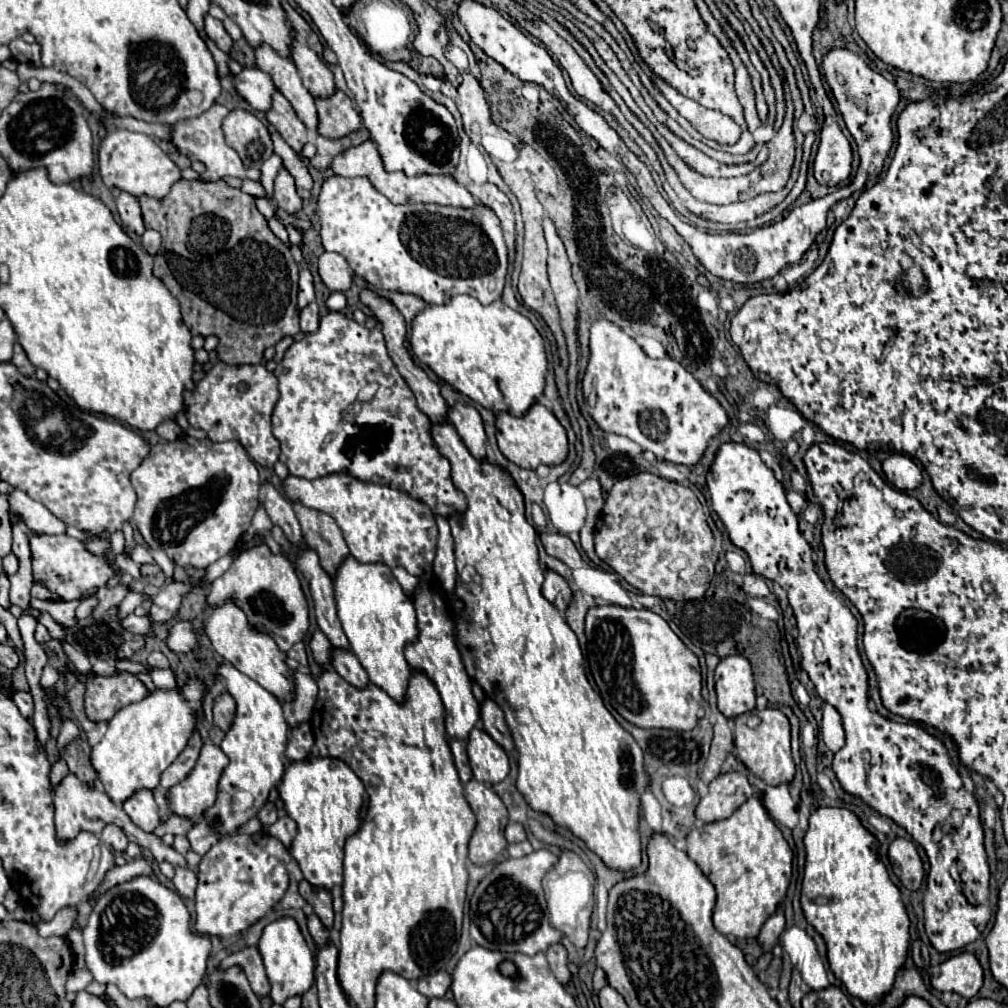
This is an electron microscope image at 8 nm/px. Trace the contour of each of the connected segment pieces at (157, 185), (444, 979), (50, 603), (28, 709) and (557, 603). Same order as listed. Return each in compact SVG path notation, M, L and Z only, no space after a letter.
M113 130L103 138L99 148L99 174L105 186L115 186L135 198L143 194L149 198L165 198L171 186L181 178L175 162L153 142L153 138L129 130Z
M437 972L431 976L423 976L417 982L417 990L427 998L441 998L447 994L451 986L451 976L447 972Z
M32 598L30 606L34 609L49 612L63 628L75 624L75 608L79 602L57 602L57 600L40 600Z
M13 690L13 700L25 718L33 716L33 698L25 690Z
M547 570L545 574L545 582L543 582L543 596L561 612L565 614L565 610L571 604L571 588L567 586L567 582L553 570Z

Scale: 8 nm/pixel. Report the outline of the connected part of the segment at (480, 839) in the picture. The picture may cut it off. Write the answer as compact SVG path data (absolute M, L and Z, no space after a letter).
M477 780L465 784L465 798L477 816L477 828L469 842L469 860L475 866L485 866L507 848L507 808L487 784Z

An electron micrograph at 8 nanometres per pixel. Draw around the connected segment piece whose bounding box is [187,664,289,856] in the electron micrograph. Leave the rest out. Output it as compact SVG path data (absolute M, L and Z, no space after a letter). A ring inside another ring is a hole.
M223 664L219 668L221 676L225 678L227 692L237 702L237 714L233 720L231 730L225 734L221 742L221 750L229 758L229 766L223 770L219 780L219 794L211 808L205 810L201 818L197 818L187 832L187 840L191 842L191 850L197 854L207 854L211 846L215 846L221 836L235 834L243 824L259 814L263 804L269 798L269 790L283 778L285 772L285 748L287 748L287 734L289 726L283 720L281 702L259 686L255 680L247 678L231 664Z

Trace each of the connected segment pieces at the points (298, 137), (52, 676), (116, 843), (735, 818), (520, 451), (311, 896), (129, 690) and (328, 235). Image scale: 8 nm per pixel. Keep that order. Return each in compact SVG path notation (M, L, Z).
M277 92L277 94L273 96L273 108L271 108L265 116L267 116L267 120L273 124L273 128L275 128L277 132L281 132L283 140L285 140L295 152L301 152L301 148L303 148L305 142L307 142L307 134L305 134L307 128L305 128L305 124L297 118L293 106L289 104L289 100L287 100L281 92Z
M47 664L43 668L43 673L41 677L41 685L47 689L48 687L54 686L55 683L59 680L60 675L56 669L51 665Z
M105 826L101 838L103 838L115 852L125 852L127 842L129 842L127 836L125 836L125 832L123 832L119 826Z
M757 796L743 802L729 818L699 824L687 834L687 856L717 890L713 924L725 936L755 938L763 922L785 898L793 852Z
M533 404L531 410L521 418L511 416L509 412L499 412L495 426L497 426L497 444L503 456L525 470L535 470L539 464L557 466L565 462L569 456L567 432L559 424L555 414L549 412L543 404Z
M301 880L299 882L299 894L313 906L313 910L321 918L323 926L327 930L331 930L333 928L333 908L331 908L331 894L329 894L329 890L315 888L307 880Z
M119 672L115 676L89 676L85 710L91 720L103 722L111 720L117 710L131 702L139 702L147 696L147 688L129 672Z
M331 176L321 188L317 212L321 216L321 240L325 250L341 254L353 272L377 290L417 294L429 304L445 304L457 294L469 294L481 304L491 304L501 298L507 276L507 246L497 216L485 206L477 206L475 210L435 204L397 206L377 192L367 178Z

